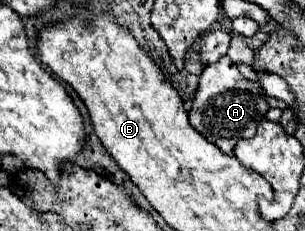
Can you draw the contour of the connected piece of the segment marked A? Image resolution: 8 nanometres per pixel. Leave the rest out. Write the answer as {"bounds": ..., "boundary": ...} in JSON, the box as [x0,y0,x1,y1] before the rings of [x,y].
{"bounds":[190,55,270,155],"boundary":[[[222,55],[216,63],[204,67],[200,75],[200,85],[190,111],[190,125],[210,143],[214,143],[222,153],[230,155],[240,139],[252,137],[256,133],[256,127],[266,119],[268,109],[270,105],[260,83],[246,79],[228,59],[228,55]]]}

